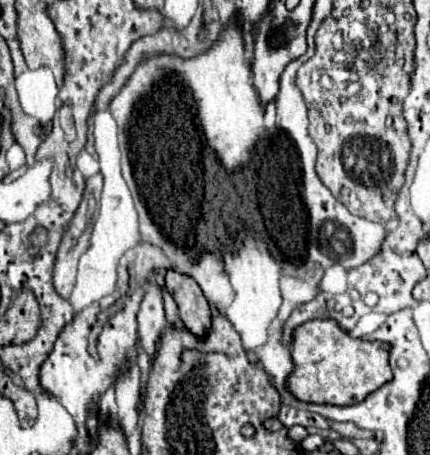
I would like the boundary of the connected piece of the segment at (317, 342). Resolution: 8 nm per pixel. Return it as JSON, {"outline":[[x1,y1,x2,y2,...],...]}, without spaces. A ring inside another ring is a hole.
{"outline":[[318,319,318,321,308,321,302,327,296,329,294,333,294,343,292,343,292,359,294,359,294,373,288,379,288,389,292,391,294,397,298,397,304,403,328,403,328,405,354,405,364,401,370,393,380,389,384,383,392,379,392,369,388,363,390,355,390,345,380,341,364,341,350,337,334,319]]}

